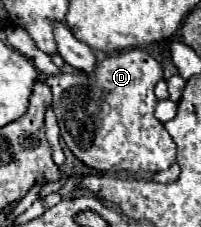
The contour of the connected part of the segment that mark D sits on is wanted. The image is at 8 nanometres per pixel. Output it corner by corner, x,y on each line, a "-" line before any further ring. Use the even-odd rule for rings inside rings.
132,48
118,56
106,58
96,66
92,74
78,72
78,74
60,74
46,78
46,84
54,94
52,108
58,116
62,138
66,146
72,150
72,154
86,166
100,172
128,170
128,172
156,174
160,170
168,170
176,162
176,144
172,142
164,124
154,116
154,108
158,102
154,96
154,86
162,78
164,74
160,62
152,54
140,48

